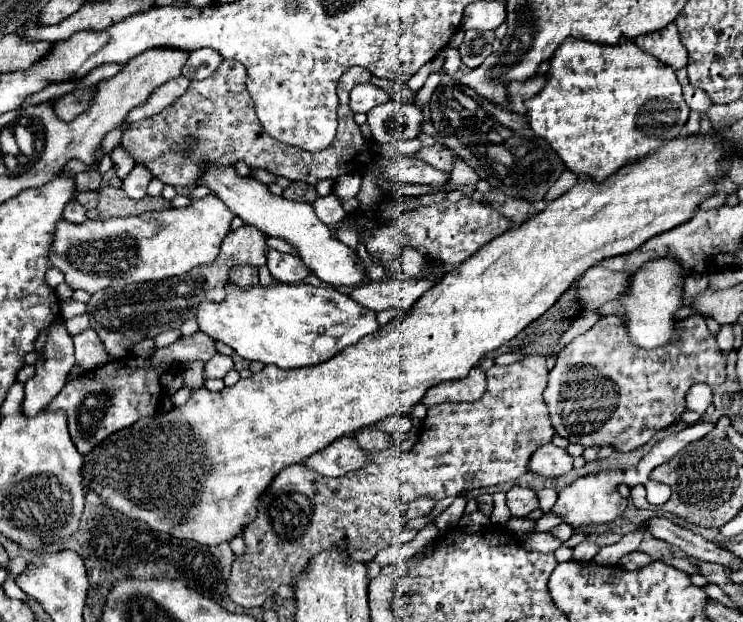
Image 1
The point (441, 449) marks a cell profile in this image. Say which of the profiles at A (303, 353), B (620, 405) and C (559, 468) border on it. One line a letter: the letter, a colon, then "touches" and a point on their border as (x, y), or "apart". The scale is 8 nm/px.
A: apart
B: touches (547, 405)
C: touches (533, 453)

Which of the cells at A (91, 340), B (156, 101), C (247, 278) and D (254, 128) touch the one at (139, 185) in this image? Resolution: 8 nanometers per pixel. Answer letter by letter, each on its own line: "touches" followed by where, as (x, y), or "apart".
A: apart
B: apart
C: apart
D: touches (146, 168)

